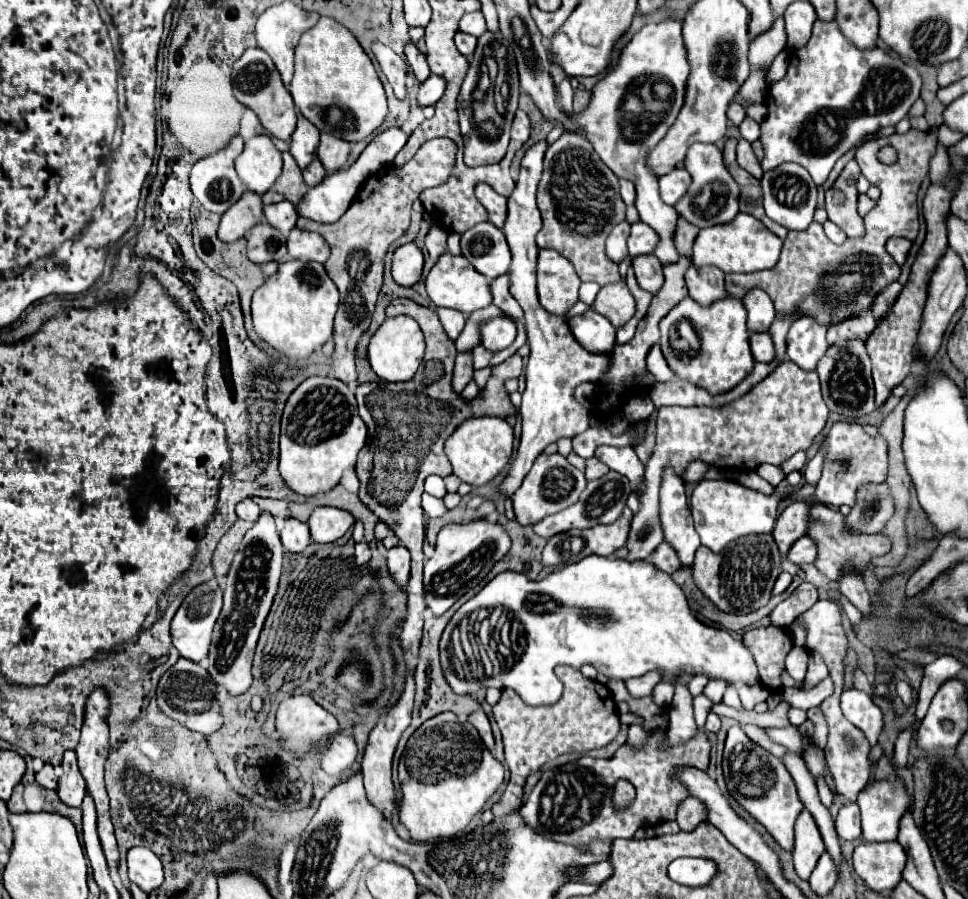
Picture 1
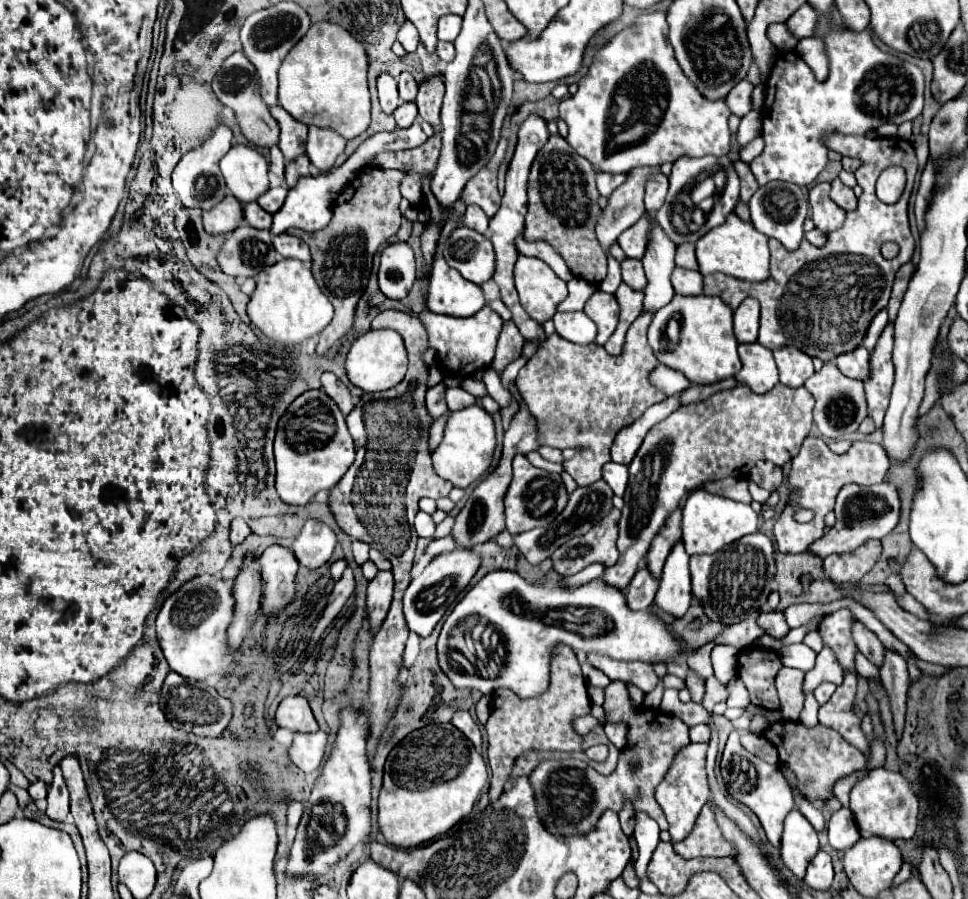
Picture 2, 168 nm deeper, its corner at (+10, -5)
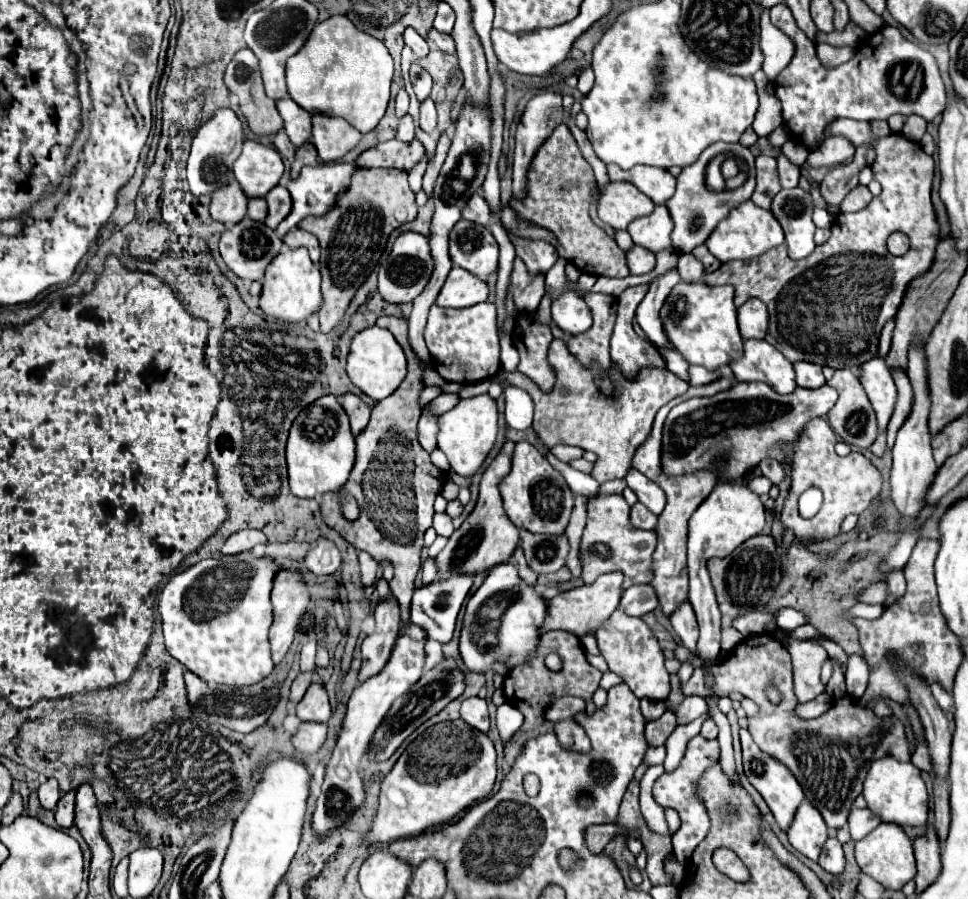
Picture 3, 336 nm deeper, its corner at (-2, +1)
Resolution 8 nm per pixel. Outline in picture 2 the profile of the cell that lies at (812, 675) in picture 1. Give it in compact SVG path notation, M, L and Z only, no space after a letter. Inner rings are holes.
M788 644L780 648L780 662L784 666L790 668L798 668L798 670L812 670L814 662L816 662L816 654L806 646L806 644Z

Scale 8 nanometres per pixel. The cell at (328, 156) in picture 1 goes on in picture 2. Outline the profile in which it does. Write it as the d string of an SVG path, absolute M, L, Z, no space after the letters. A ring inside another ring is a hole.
M308 126L306 156L320 172L328 172L334 166L334 160L344 152L344 146L346 140L338 132L330 128Z

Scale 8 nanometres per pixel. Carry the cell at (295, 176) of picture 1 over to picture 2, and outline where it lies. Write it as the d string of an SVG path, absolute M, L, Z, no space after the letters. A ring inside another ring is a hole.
M278 146L270 148L270 170L278 176L284 176L284 156Z

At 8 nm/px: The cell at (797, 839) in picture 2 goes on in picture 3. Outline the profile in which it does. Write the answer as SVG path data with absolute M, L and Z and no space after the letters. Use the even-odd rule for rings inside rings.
M802 802L786 834L788 842L800 854L816 862L822 852L822 846L828 840L828 826L826 822L822 822L822 816L818 814L818 810L814 810L814 806L810 806L810 802Z

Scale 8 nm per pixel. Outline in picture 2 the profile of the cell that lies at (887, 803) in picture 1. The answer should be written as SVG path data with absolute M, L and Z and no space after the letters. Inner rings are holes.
M886 768L870 770L854 784L850 792L850 810L854 812L862 838L880 836L886 840L910 840L916 834L918 798L900 772L890 772Z

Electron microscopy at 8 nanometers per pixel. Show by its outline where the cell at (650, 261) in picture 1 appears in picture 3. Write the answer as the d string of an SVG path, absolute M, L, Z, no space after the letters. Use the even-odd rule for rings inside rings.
M634 246L632 250L628 250L626 258L628 258L630 274L648 274L656 266L656 256L642 246Z

